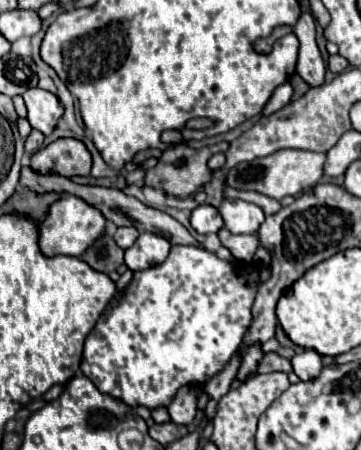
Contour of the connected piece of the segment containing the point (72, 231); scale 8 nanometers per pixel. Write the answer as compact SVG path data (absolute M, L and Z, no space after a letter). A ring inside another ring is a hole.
M63 195L49 207L45 219L39 223L39 249L45 257L57 257L57 255L79 257L87 249L87 245L91 245L91 241L95 241L95 237L103 233L103 227L105 219L97 209L91 209L79 197Z

